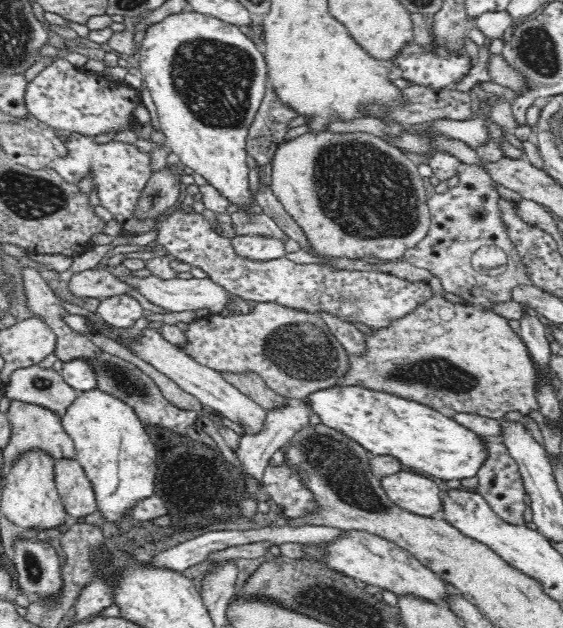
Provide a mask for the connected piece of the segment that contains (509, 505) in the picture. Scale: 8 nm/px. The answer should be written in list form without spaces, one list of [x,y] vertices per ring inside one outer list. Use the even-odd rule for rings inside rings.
[[[485,442],[485,445],[490,458],[478,470],[479,487],[476,492],[487,500],[487,503],[502,520],[516,525],[525,524],[522,516],[524,516],[528,500],[518,464],[509,456],[504,443]]]

